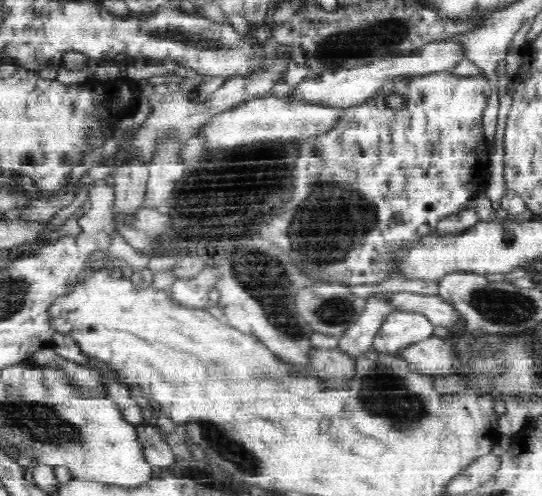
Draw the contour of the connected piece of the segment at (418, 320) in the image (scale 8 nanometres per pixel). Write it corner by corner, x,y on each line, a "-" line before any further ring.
394,310
384,319
373,339
373,350
377,353
398,354
404,347
428,339
439,333
435,325
421,313

